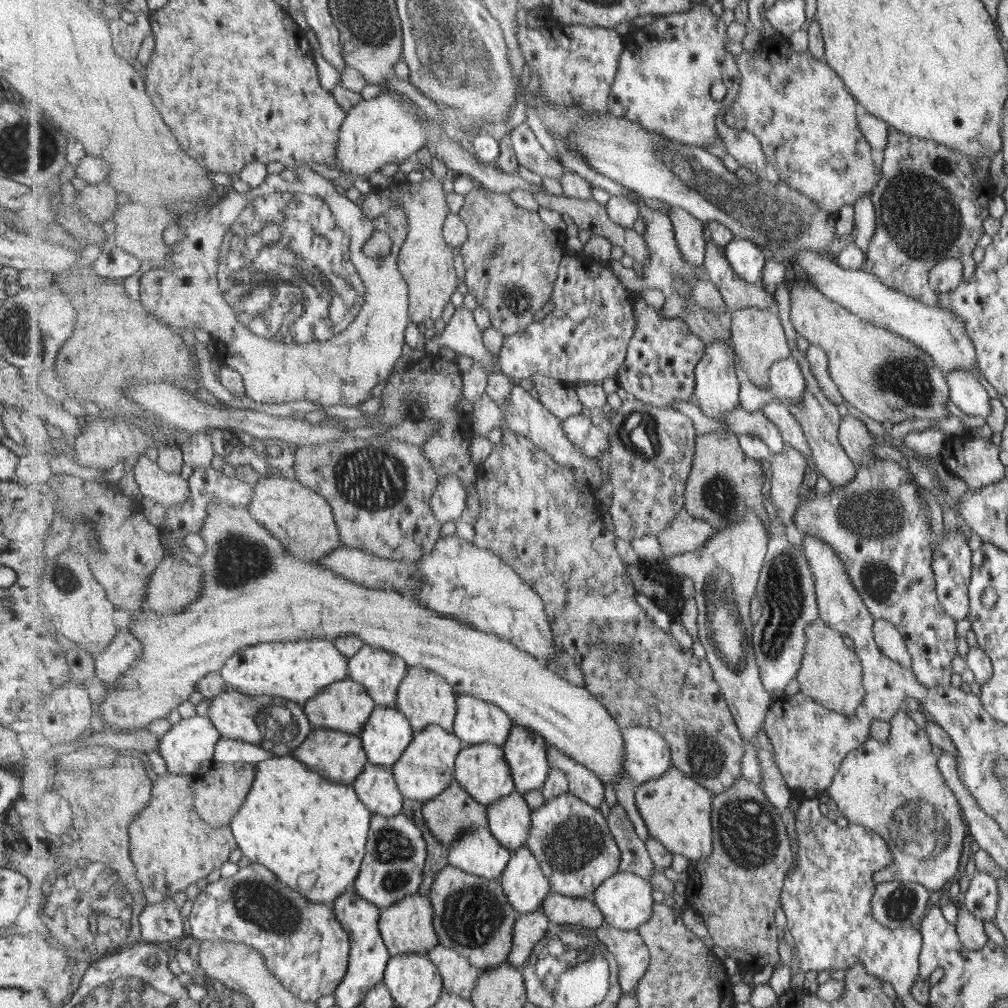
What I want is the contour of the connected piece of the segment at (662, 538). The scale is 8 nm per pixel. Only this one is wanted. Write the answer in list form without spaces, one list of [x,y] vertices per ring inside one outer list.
[[[683,508],[677,519],[657,536],[663,552],[663,563],[669,556],[693,552],[703,547],[719,529],[704,520],[695,518],[687,509]]]

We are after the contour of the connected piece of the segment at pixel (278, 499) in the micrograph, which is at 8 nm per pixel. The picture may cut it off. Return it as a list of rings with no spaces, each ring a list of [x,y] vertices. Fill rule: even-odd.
[[[275,475],[260,477],[251,497],[251,504],[248,505],[251,515],[265,525],[287,547],[287,551],[296,557],[315,562],[329,556],[343,543],[332,505],[318,490],[305,485],[298,478]]]

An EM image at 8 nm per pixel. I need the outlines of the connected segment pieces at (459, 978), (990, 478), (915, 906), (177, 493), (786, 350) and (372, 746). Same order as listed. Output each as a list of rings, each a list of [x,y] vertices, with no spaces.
[[[438,945],[428,955],[438,966],[444,980],[445,992],[471,999],[480,979],[480,968],[471,963],[469,957],[447,946]]]
[[[973,437],[968,443],[965,438],[955,438],[953,445],[949,440],[943,444],[937,458],[945,470],[965,482],[968,491],[976,491],[1004,479],[998,451],[990,439]]]
[[[880,883],[873,892],[873,919],[888,929],[914,928],[926,913],[929,891],[918,883]]]
[[[146,456],[138,457],[133,470],[141,498],[165,502],[169,507],[187,502],[191,498],[189,480],[185,480],[181,474],[166,472],[157,462],[151,462]]]
[[[757,307],[741,308],[729,312],[729,325],[741,371],[748,375],[754,390],[767,391],[770,388],[769,376],[772,367],[778,361],[789,359],[793,352],[789,346],[785,328],[781,324],[781,318],[773,310]]]
[[[377,705],[361,734],[369,763],[394,765],[413,742],[415,729],[397,707]]]

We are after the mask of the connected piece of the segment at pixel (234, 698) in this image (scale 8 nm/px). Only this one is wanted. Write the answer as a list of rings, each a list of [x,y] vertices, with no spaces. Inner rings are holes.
[[[233,690],[210,699],[207,716],[213,720],[223,737],[261,746],[279,757],[299,748],[299,744],[307,739],[314,729],[297,702],[277,696],[249,696]]]

